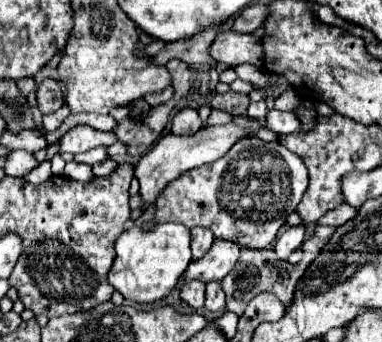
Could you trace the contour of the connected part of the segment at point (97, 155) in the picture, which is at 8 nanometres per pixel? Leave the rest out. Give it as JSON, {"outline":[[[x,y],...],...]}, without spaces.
{"outline":[[[96,147],[92,151],[86,151],[86,153],[80,153],[74,157],[76,161],[80,163],[88,163],[88,165],[94,165],[94,163],[100,163],[106,159],[106,147]]]}

